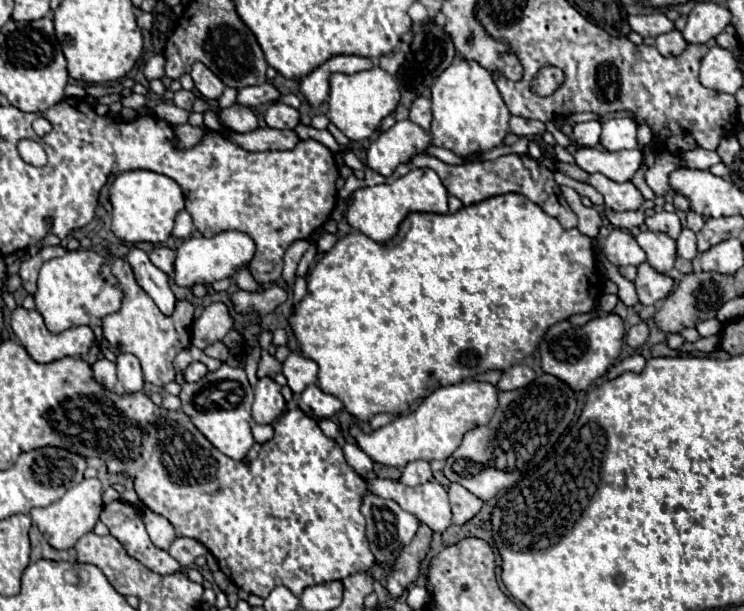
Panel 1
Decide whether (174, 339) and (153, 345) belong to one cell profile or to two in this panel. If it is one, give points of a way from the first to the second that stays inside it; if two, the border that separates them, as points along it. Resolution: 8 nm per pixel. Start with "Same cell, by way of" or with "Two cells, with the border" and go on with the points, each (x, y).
Same cell, by way of (164, 343)

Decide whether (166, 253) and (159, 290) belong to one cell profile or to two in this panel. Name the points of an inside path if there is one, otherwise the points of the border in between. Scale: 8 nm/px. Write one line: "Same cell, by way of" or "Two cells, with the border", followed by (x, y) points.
Two cells, with the border (148, 254), (150, 260), (152, 261), (152, 264), (154, 264), (156, 268), (160, 268), (160, 270), (162, 270), (162, 272), (165, 272), (169, 277)

